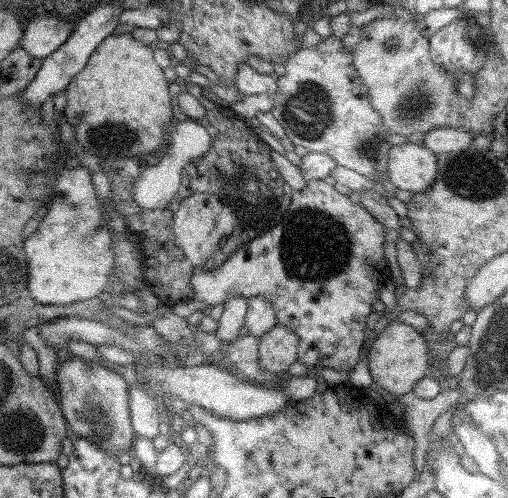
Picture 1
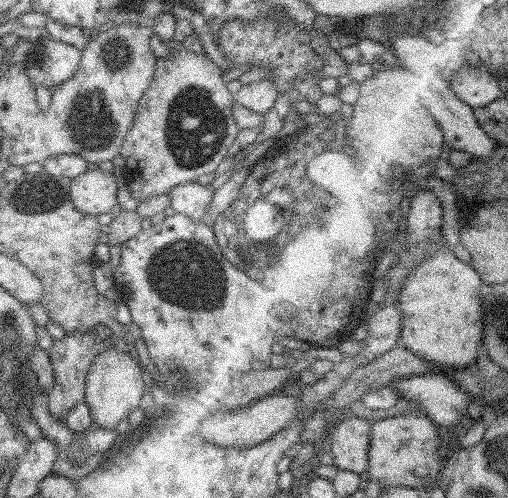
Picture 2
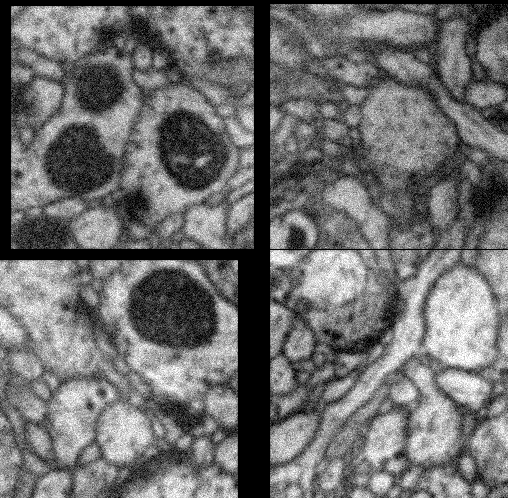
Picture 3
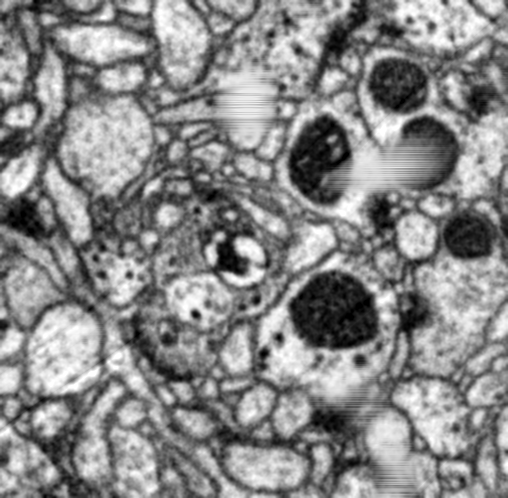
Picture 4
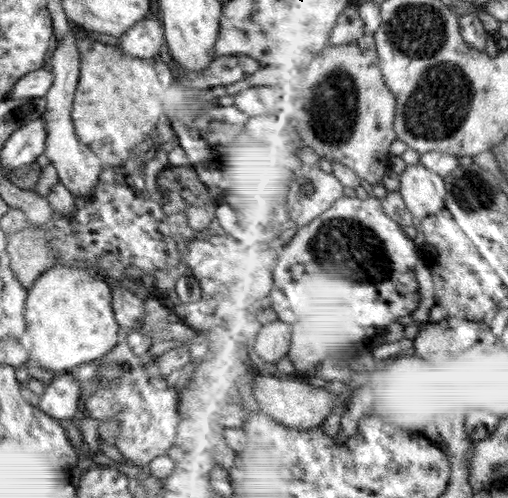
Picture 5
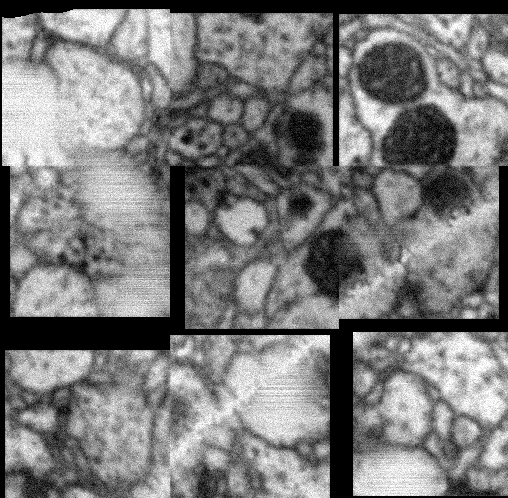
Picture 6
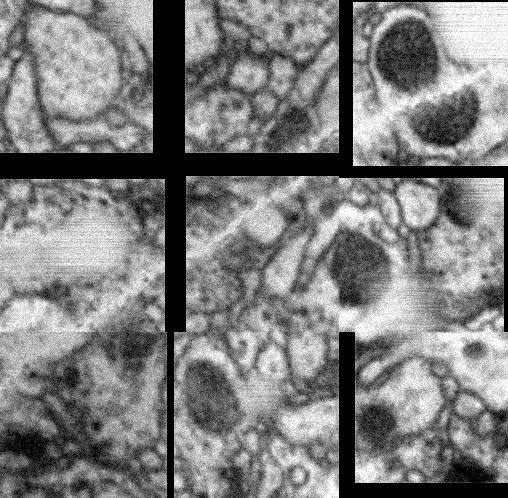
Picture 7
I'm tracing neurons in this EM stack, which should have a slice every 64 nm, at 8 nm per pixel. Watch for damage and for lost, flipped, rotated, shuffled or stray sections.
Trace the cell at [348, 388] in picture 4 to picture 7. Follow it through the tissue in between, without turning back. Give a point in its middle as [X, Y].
[350, 288]

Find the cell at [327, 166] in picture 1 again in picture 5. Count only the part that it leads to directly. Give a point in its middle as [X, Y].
[310, 195]

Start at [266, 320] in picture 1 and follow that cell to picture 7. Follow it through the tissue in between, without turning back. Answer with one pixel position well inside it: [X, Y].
[274, 368]

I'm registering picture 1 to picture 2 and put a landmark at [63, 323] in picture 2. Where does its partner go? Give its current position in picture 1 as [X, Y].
[448, 316]

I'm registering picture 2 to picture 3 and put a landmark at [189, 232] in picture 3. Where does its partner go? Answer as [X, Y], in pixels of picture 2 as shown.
[180, 207]

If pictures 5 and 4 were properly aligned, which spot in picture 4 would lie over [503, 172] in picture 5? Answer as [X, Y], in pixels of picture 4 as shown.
[497, 219]

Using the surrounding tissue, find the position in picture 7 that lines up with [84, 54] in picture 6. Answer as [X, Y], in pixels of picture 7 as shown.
[67, 25]

